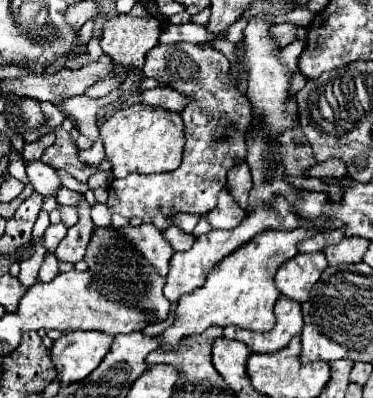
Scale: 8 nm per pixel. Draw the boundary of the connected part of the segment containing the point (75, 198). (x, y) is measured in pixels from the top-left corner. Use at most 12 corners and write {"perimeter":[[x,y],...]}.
{"perimeter":[[62,187],[56,201],[78,207],[82,195]]}

